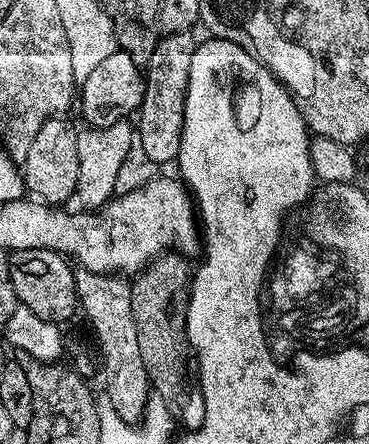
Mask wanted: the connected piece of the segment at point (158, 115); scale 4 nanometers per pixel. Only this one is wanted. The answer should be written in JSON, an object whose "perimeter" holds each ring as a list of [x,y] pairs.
{"perimeter":[[[188,31],[162,34],[143,71],[145,96],[135,119],[135,135],[143,153],[158,165],[172,164],[179,153],[179,141],[185,124],[187,73],[191,71],[191,57],[195,46],[195,39],[192,37]]]}

